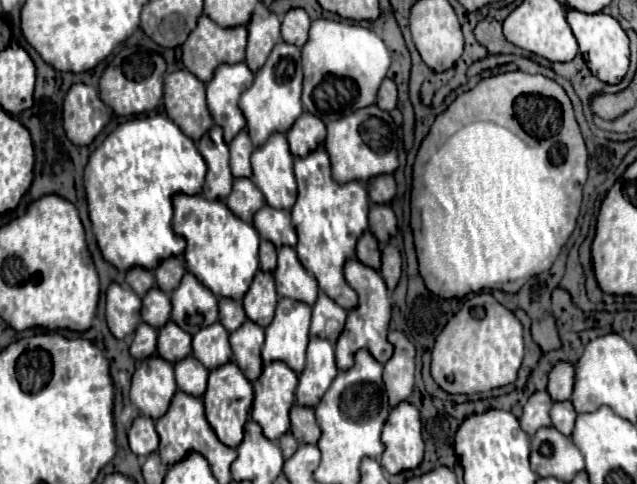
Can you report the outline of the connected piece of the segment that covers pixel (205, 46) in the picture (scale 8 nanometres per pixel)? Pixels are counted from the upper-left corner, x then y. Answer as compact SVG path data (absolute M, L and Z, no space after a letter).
M200 16L196 30L188 36L188 40L182 44L182 60L186 64L186 68L202 82L210 82L214 76L214 70L220 64L238 64L244 62L244 54L246 54L246 28L222 28L218 26L214 20L210 20L208 16Z

